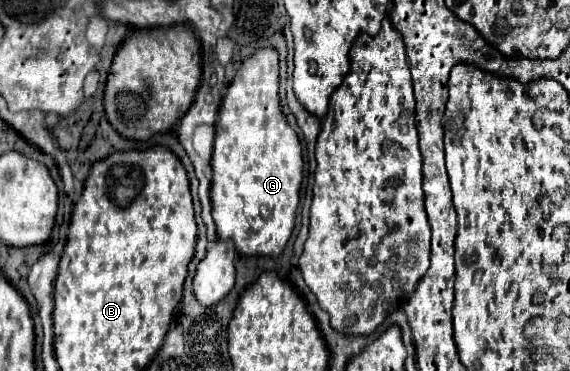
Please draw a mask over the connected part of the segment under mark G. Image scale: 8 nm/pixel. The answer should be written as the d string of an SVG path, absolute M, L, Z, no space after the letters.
M263 48L247 58L237 70L221 102L215 126L215 150L211 158L213 184L213 220L221 240L233 240L243 256L279 256L283 254L297 218L299 190L303 182L303 154L295 130L287 124L279 102L279 54L275 48Z

